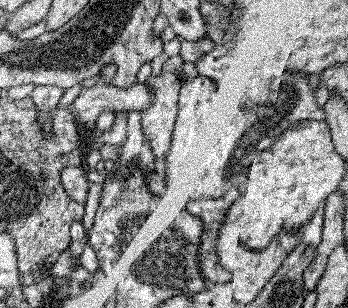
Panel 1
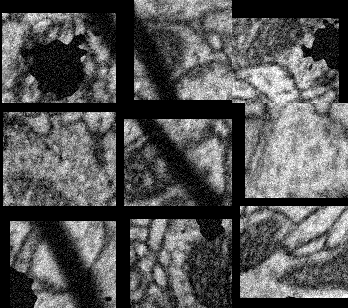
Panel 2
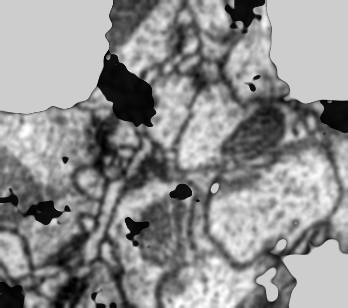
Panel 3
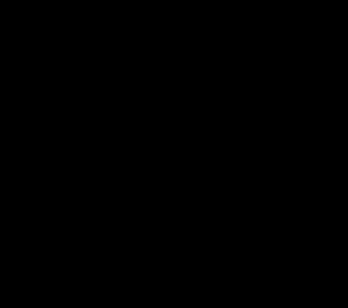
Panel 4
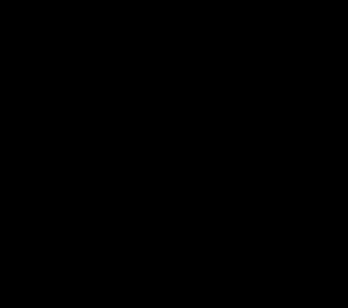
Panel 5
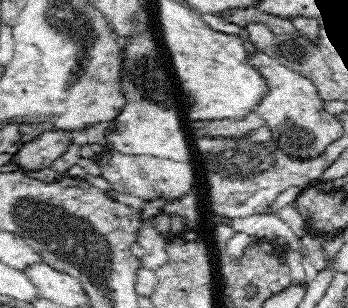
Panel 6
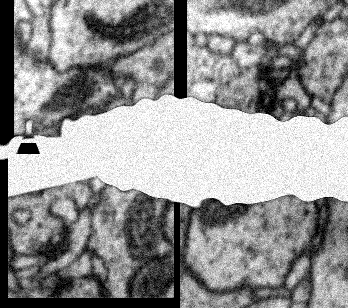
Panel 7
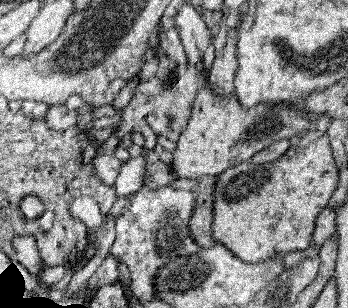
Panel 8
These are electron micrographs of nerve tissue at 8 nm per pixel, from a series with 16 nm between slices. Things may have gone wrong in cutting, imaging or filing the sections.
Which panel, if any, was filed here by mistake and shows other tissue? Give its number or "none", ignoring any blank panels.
none

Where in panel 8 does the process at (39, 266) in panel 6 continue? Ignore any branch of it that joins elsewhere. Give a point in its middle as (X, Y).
(47, 28)

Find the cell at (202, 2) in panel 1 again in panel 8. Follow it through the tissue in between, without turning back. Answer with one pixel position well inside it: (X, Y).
(213, 19)

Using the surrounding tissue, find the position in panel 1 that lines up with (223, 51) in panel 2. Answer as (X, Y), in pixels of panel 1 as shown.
(324, 110)

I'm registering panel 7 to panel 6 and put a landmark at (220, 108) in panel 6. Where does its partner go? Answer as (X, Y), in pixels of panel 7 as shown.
(199, 242)

